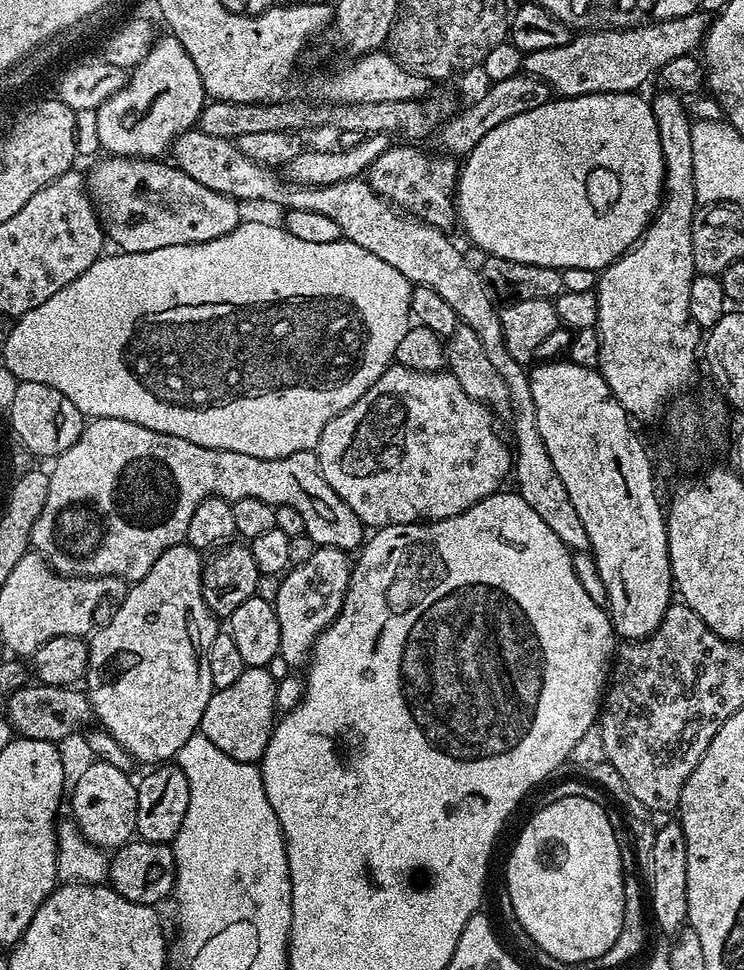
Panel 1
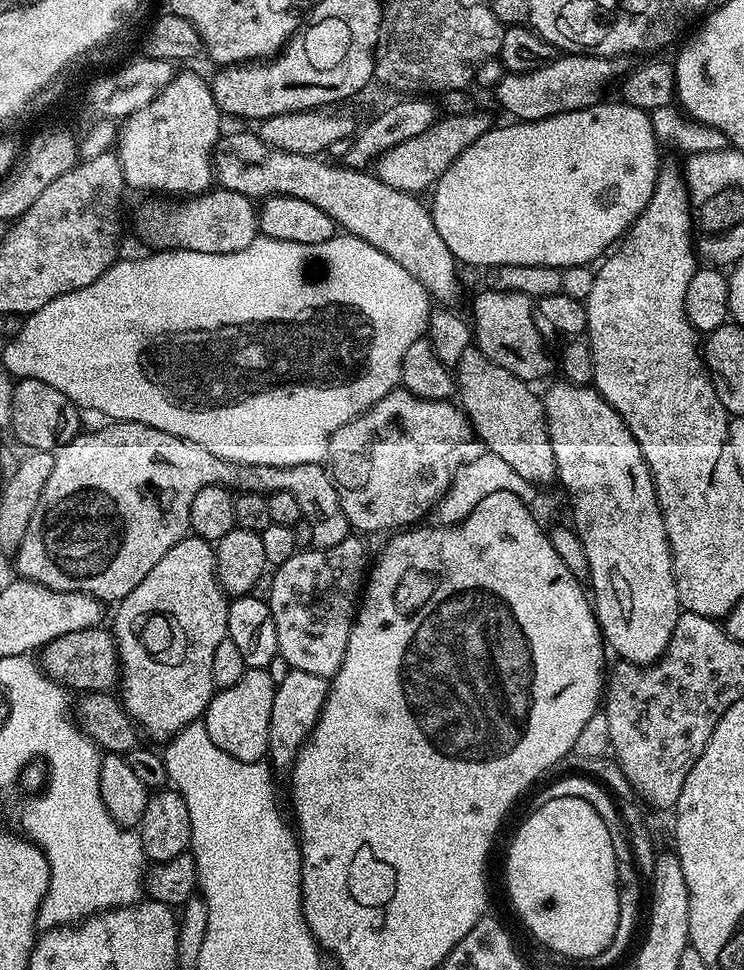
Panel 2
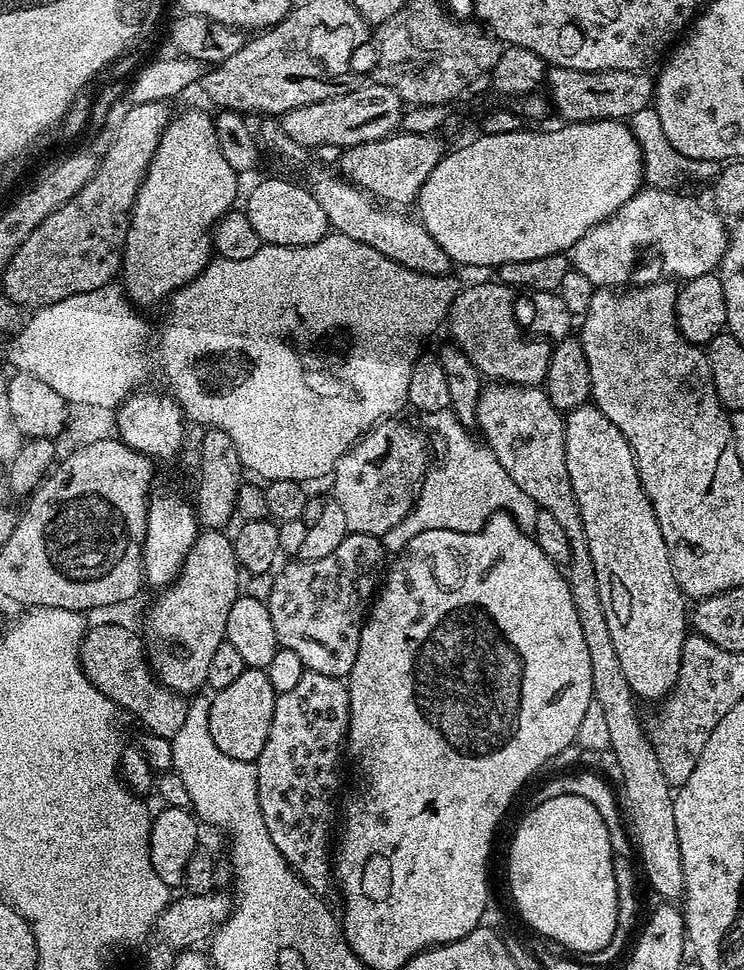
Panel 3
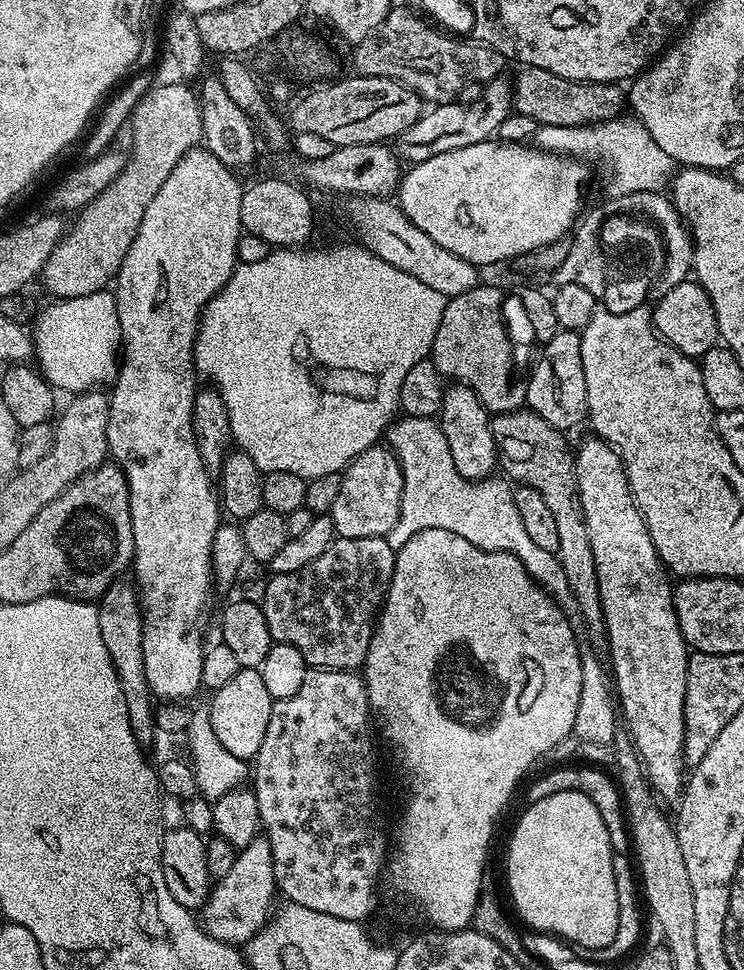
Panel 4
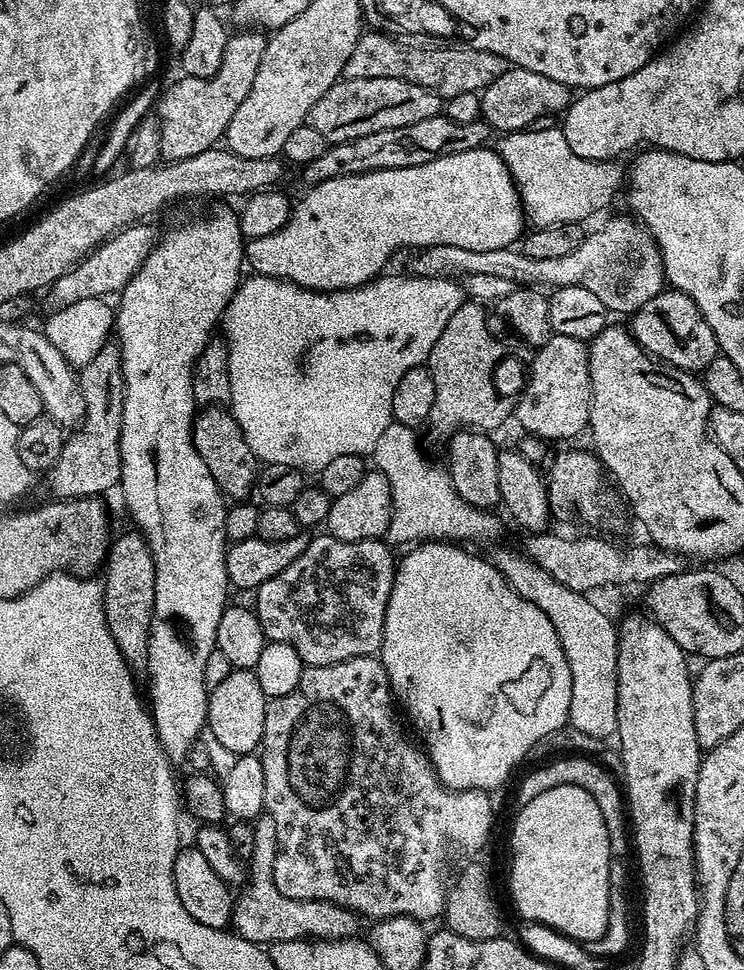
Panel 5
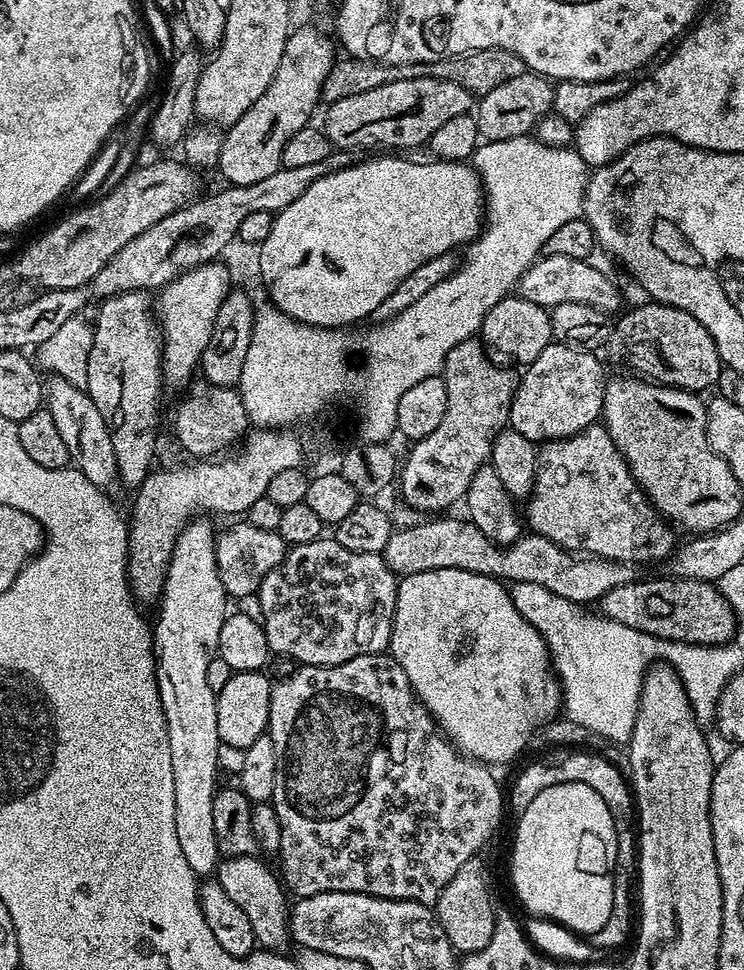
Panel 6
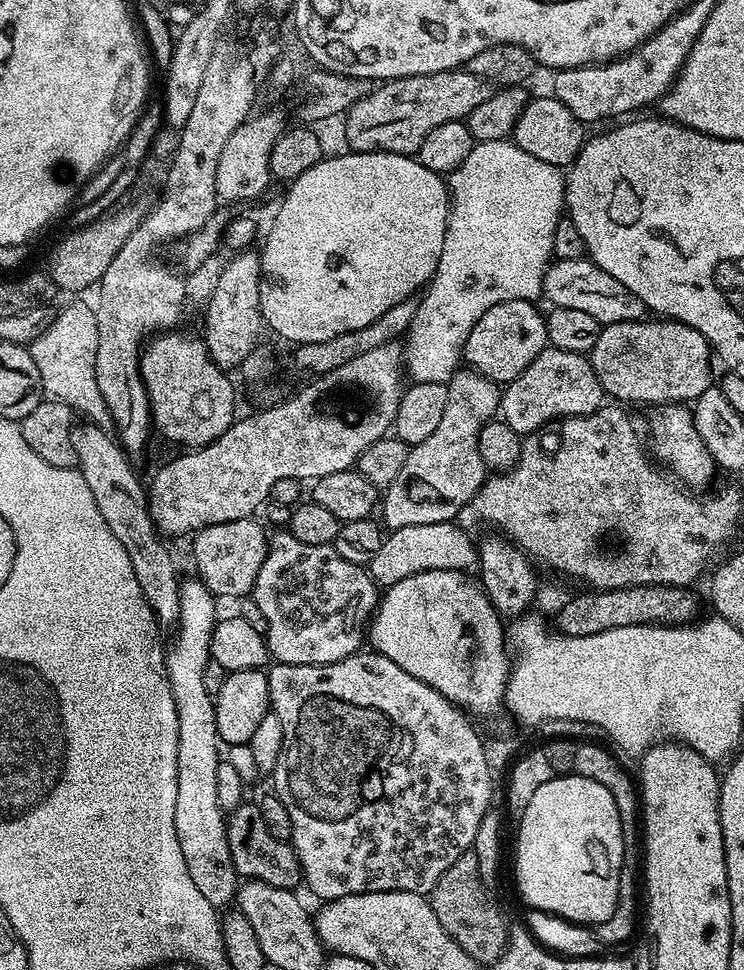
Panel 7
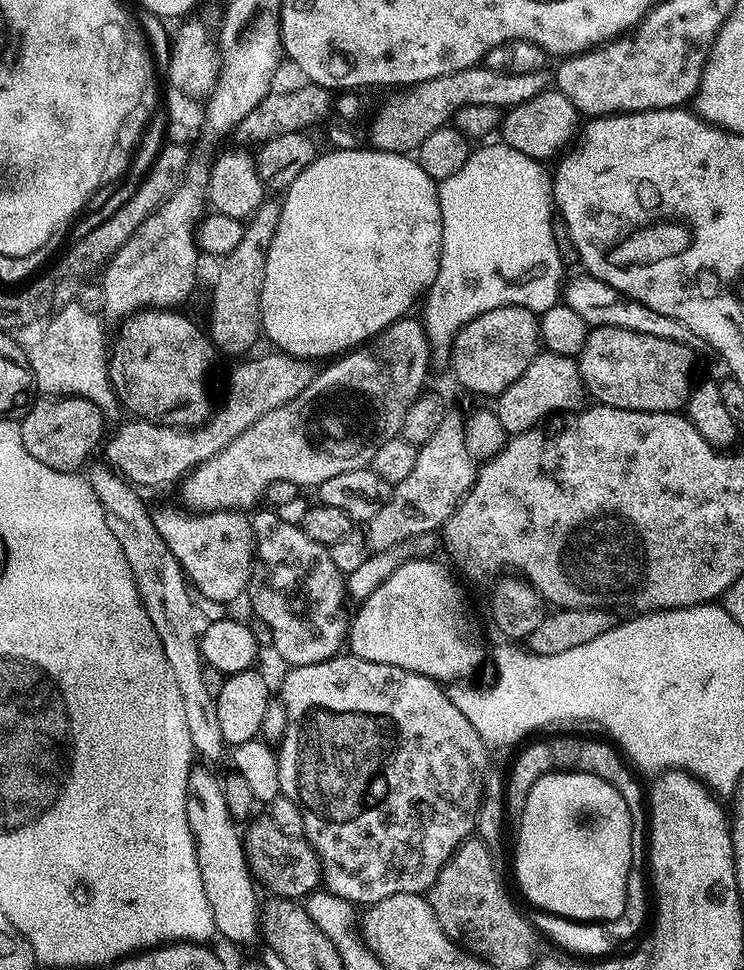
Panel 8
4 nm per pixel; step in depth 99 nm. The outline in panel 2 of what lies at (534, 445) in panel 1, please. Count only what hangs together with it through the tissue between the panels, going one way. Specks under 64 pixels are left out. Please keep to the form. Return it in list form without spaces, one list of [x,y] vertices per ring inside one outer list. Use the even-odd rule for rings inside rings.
[[[236,132],[233,136],[225,135],[214,149],[214,180],[226,190],[234,190],[249,198],[267,198],[269,196],[289,196],[302,198],[306,202],[314,202],[318,210],[330,214],[330,218],[347,235],[362,238],[362,242],[370,242],[386,258],[394,258],[402,270],[409,272],[437,301],[452,300],[460,288],[460,280],[456,277],[458,262],[454,254],[450,254],[450,246],[442,242],[442,234],[438,234],[438,226],[434,226],[432,214],[427,203],[424,204],[419,195],[402,190],[394,190],[394,186],[386,186],[368,170],[349,168],[340,162],[329,162],[320,156],[306,154],[290,154],[286,150],[278,150],[266,142],[255,132]]]

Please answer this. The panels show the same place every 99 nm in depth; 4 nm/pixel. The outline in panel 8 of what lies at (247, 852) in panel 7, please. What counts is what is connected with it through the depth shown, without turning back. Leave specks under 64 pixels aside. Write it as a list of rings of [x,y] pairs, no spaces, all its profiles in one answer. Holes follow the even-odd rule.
[[[271,818],[256,820],[252,829],[246,832],[246,846],[249,853],[250,867],[255,879],[261,885],[266,884],[270,891],[284,896],[285,901],[296,902],[299,896],[308,896],[322,884],[322,865],[320,855],[313,850],[307,839],[287,837]]]

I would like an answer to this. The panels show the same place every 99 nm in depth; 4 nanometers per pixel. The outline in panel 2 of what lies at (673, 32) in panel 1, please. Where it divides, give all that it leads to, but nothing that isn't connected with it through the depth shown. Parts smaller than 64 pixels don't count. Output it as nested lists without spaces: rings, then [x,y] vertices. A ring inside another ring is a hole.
[[[563,53],[526,72],[505,73],[492,90],[497,102],[520,122],[540,121],[597,103],[598,92],[623,73],[623,61],[607,56]]]

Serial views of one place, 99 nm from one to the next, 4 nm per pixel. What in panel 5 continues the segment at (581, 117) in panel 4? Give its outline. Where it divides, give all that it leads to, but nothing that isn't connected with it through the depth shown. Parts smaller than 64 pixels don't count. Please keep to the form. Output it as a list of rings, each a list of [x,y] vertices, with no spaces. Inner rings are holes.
[[[505,67],[502,78],[495,80],[491,86],[483,89],[480,95],[480,115],[489,129],[500,131],[500,134],[522,132],[533,127],[535,120],[543,116],[556,116],[568,111],[568,105],[574,99],[573,89],[562,82],[554,82],[554,78],[546,78],[546,74],[538,74],[534,70]]]

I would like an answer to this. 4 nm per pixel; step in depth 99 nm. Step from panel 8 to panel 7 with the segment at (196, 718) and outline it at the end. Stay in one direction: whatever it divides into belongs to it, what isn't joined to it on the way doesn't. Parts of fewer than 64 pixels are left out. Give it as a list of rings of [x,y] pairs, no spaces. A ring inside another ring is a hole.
[[[93,424],[87,427],[86,432],[78,436],[78,471],[86,478],[86,486],[90,486],[90,494],[94,494],[94,502],[98,502],[102,518],[106,518],[106,526],[110,526],[114,538],[126,546],[126,554],[130,554],[130,566],[134,566],[134,574],[138,578],[138,586],[155,612],[157,621],[164,626],[175,625],[180,618],[181,577],[176,576],[176,564],[172,561],[171,550],[160,544],[161,537],[148,513],[145,485],[140,485],[135,470],[128,465],[129,459],[121,445],[99,427]]]

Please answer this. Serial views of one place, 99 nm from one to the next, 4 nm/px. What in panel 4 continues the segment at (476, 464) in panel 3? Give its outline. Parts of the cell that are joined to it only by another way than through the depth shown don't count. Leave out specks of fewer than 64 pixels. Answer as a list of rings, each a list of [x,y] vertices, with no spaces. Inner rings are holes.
[[[404,416],[387,429],[386,444],[400,463],[404,479],[400,495],[398,522],[386,537],[390,547],[399,550],[414,534],[422,530],[450,530],[458,538],[466,538],[484,552],[509,552],[522,562],[529,576],[561,606],[573,603],[570,582],[562,574],[560,559],[555,552],[542,550],[522,527],[518,506],[514,506],[513,489],[504,478],[467,480],[455,469],[446,446],[446,434],[431,416]]]

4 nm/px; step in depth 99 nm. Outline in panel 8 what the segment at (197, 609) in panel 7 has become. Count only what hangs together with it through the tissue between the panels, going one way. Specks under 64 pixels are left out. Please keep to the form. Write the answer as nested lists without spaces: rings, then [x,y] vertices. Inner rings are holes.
[[[208,772],[193,773],[189,781],[190,799],[188,801],[188,821],[192,830],[192,837],[196,840],[196,857],[198,870],[202,874],[202,890],[206,890],[206,902],[210,902],[210,910],[214,914],[214,926],[217,933],[225,936],[232,944],[248,944],[256,936],[260,928],[260,912],[256,909],[257,881],[249,863],[249,853],[246,851],[242,832],[236,829],[232,821],[232,812],[228,809],[228,802],[220,790],[215,778]]]

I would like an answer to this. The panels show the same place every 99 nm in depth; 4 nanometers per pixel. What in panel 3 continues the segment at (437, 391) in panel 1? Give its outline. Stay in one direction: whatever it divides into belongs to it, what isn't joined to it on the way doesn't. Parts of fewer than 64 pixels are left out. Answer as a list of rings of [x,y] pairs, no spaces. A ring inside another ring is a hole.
[[[385,418],[373,424],[336,457],[332,492],[334,503],[346,514],[349,532],[383,537],[412,509],[418,486],[424,483],[430,467],[429,441],[419,427],[411,428],[400,419]]]

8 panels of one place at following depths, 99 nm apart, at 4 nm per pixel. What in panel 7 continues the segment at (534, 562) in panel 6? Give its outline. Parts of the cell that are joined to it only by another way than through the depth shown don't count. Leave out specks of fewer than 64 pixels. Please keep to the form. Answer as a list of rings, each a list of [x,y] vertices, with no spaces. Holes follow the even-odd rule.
[[[453,521],[427,523],[425,525],[404,526],[389,531],[384,538],[384,542],[380,550],[368,565],[369,572],[373,580],[384,588],[395,585],[402,578],[410,577],[415,573],[432,572],[434,569],[442,569],[444,572],[469,571],[468,568],[475,567],[478,560],[478,550],[475,543],[471,542],[468,535],[458,527]]]

